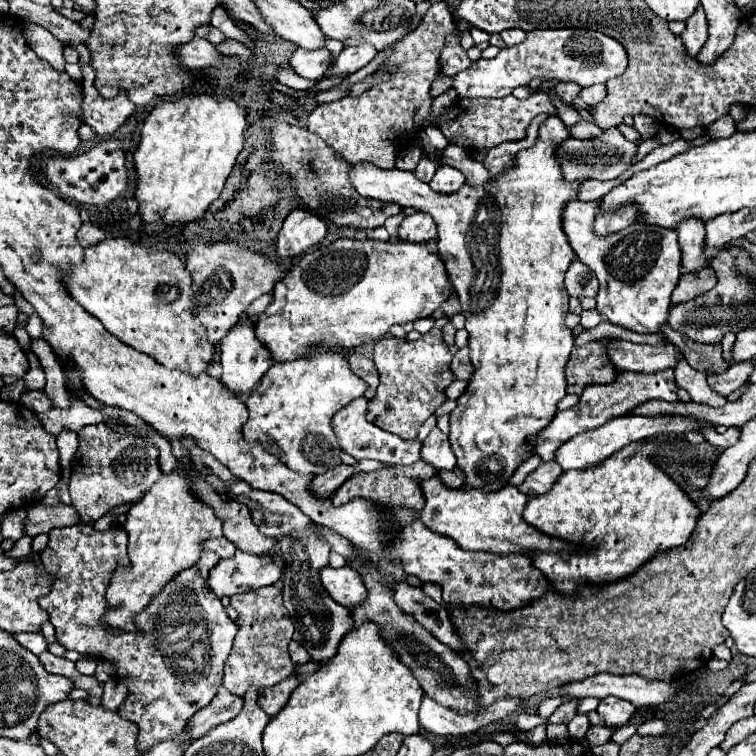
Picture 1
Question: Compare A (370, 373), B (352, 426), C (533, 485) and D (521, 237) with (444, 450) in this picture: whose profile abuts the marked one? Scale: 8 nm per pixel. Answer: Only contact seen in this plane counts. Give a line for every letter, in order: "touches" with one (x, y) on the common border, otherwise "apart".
A: apart
B: touches (419, 451)
C: apart
D: touches (452, 449)

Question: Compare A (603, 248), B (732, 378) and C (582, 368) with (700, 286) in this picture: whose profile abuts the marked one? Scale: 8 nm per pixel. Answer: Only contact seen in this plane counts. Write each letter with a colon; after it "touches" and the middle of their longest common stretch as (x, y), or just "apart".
A: touches (674, 288)
B: apart
C: apart

